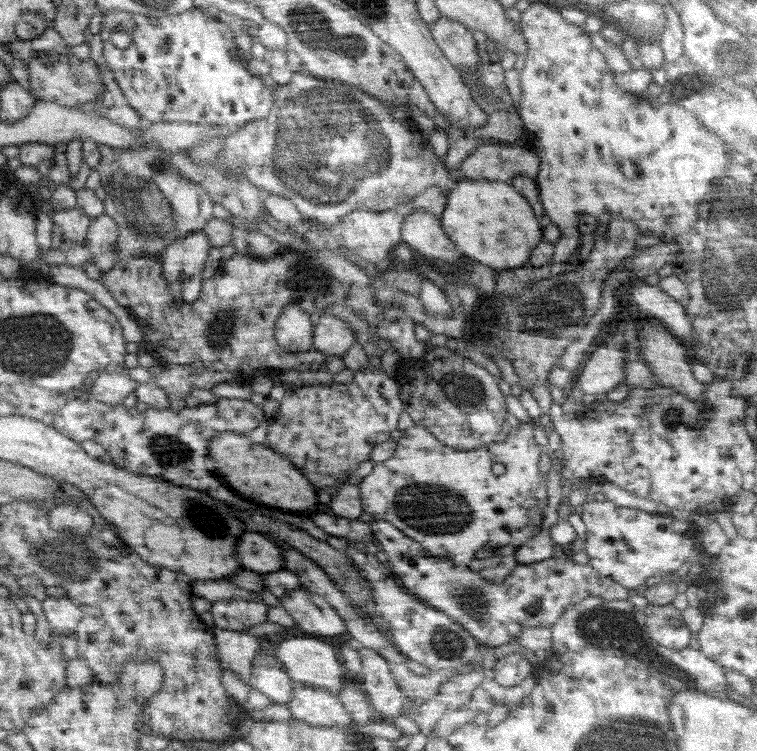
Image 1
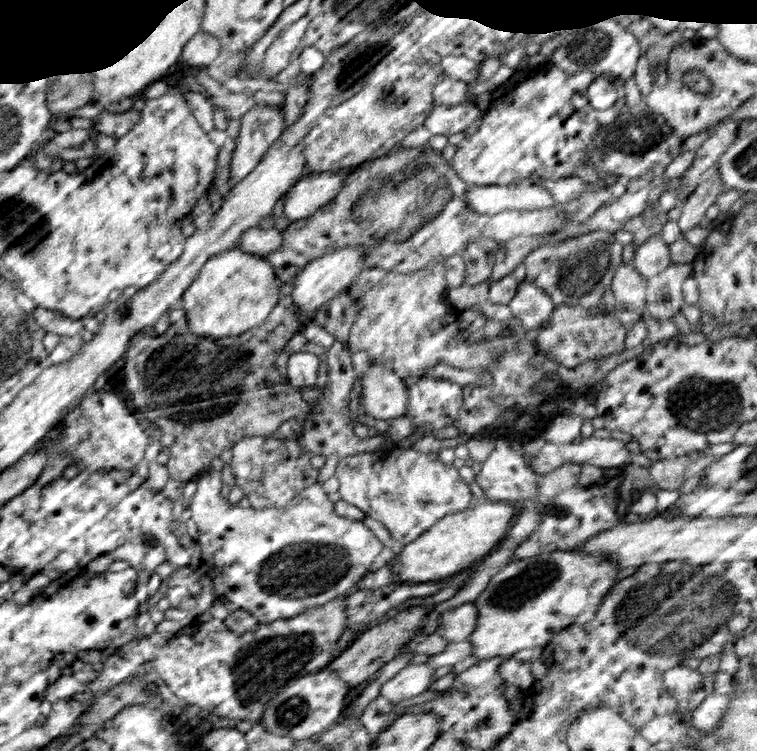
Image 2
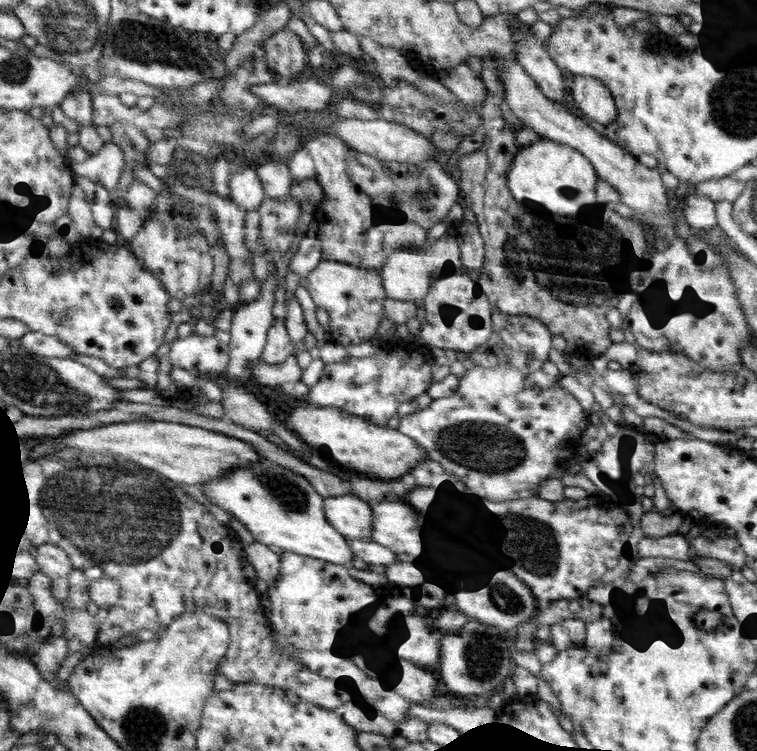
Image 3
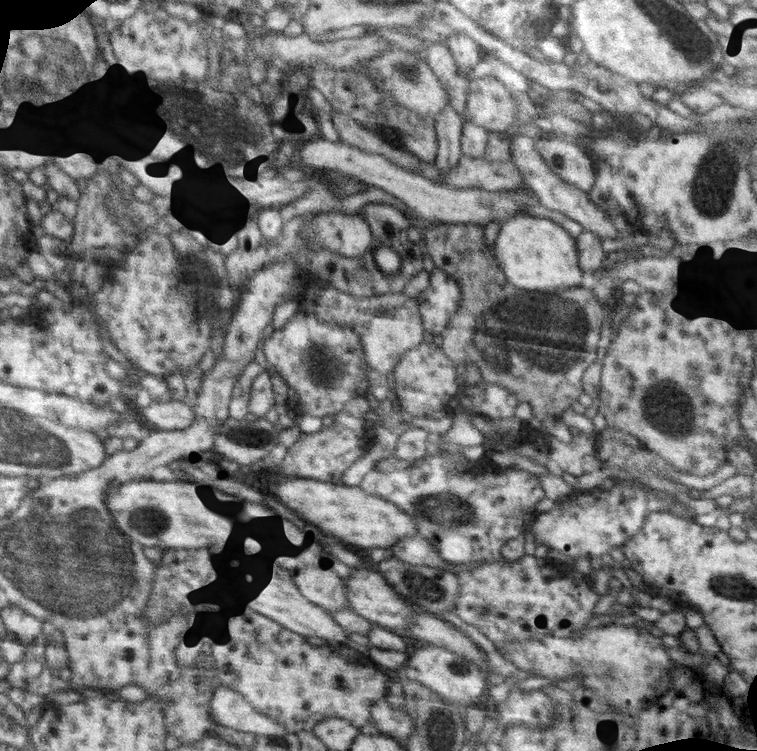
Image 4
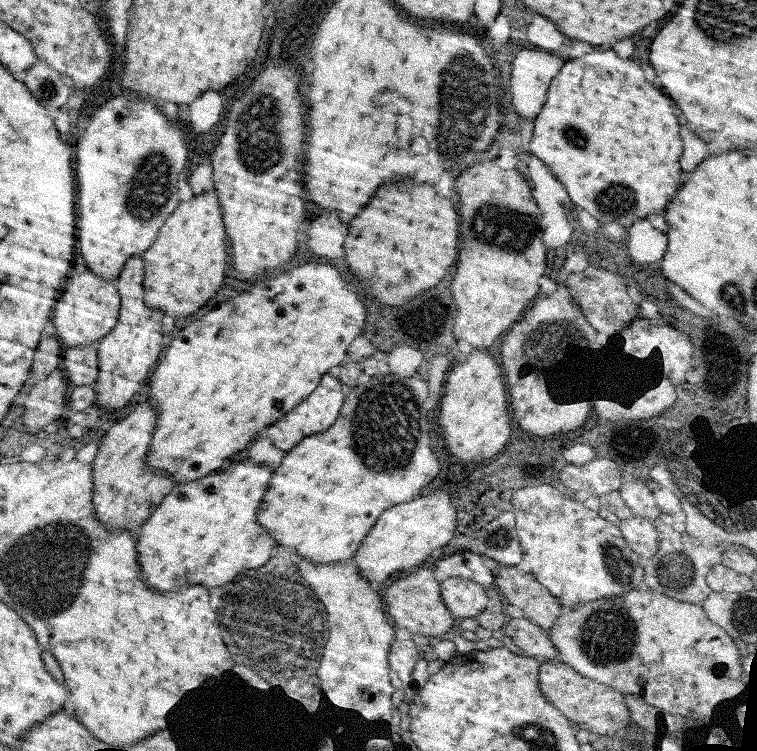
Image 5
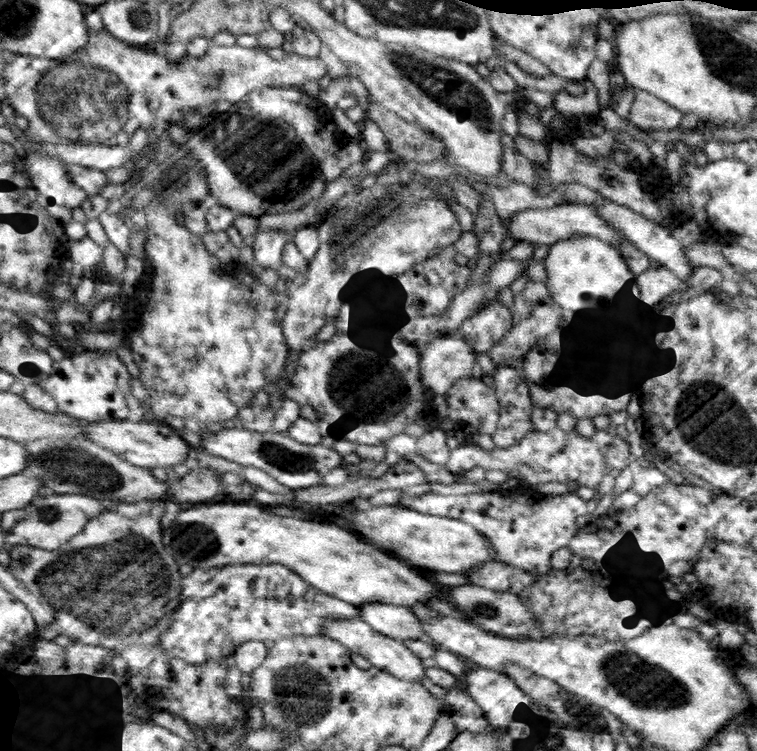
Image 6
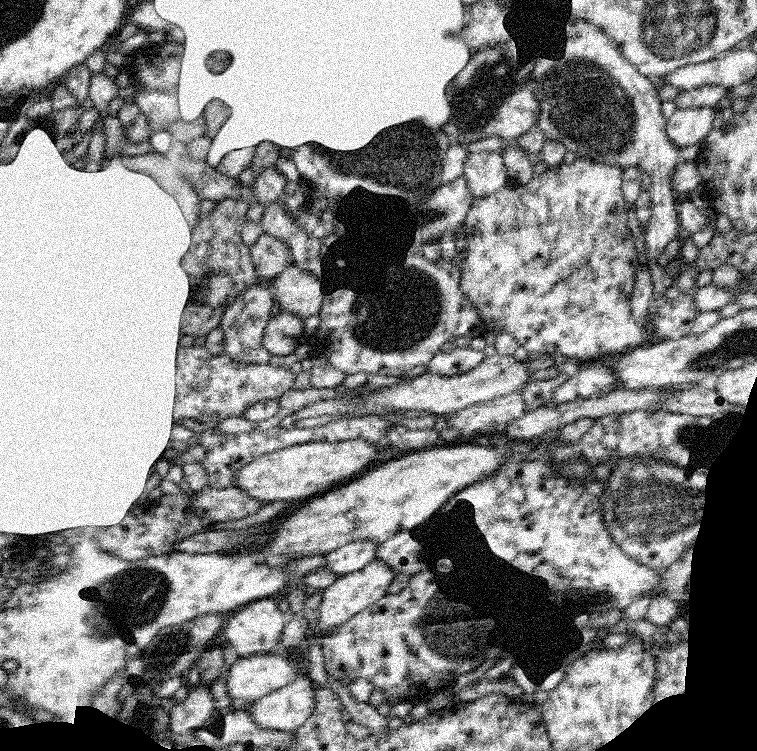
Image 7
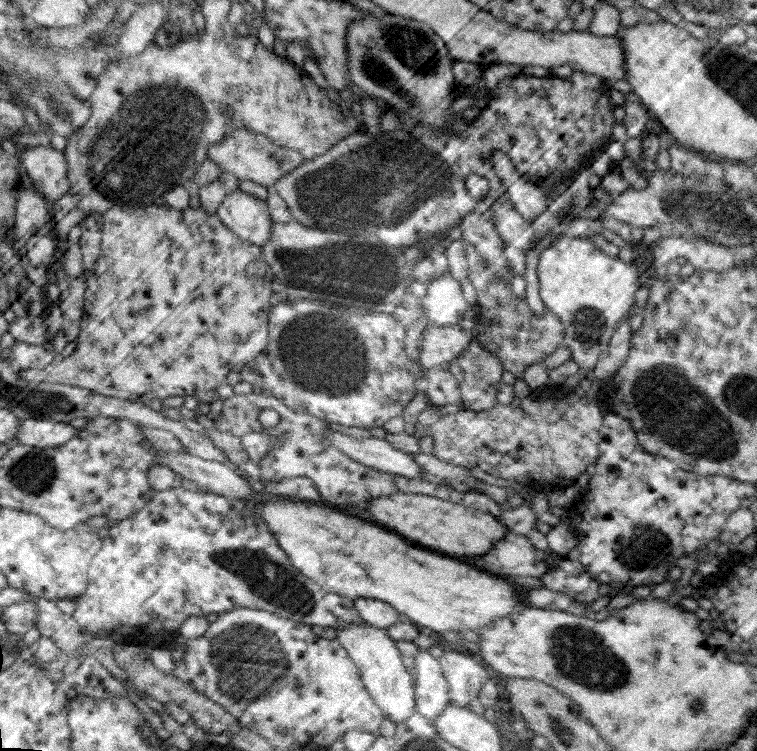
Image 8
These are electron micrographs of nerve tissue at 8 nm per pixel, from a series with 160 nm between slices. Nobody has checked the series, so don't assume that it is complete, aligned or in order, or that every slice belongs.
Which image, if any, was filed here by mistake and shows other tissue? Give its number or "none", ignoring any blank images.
5

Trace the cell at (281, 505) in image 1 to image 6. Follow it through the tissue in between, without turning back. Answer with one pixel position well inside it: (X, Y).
(446, 545)

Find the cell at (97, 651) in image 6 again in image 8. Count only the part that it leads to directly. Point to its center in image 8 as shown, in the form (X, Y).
(189, 553)

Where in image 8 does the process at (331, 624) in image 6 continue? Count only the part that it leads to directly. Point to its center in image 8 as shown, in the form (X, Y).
(381, 670)

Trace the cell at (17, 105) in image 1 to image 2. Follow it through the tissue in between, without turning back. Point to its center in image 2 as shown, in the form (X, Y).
(710, 184)

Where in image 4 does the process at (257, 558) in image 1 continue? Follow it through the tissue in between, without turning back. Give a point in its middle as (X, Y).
(319, 585)

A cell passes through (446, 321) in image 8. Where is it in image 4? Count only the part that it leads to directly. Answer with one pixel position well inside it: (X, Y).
(437, 304)

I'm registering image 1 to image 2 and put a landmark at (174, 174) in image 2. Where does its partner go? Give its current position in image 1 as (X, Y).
(558, 107)

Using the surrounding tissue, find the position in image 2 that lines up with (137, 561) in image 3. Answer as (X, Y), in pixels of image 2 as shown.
(652, 659)

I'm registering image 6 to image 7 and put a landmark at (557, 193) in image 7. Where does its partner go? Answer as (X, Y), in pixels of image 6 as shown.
(205, 269)

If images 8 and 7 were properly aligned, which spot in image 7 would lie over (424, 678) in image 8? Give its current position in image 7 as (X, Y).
(284, 630)

